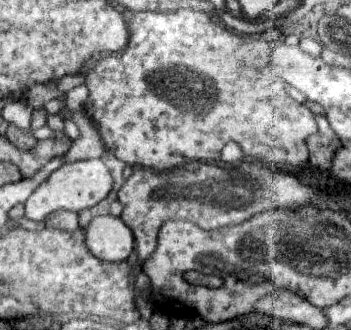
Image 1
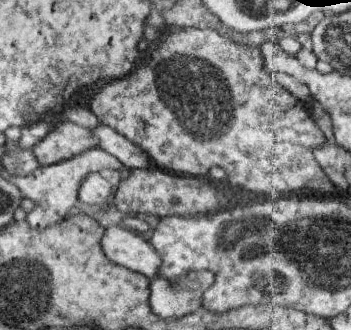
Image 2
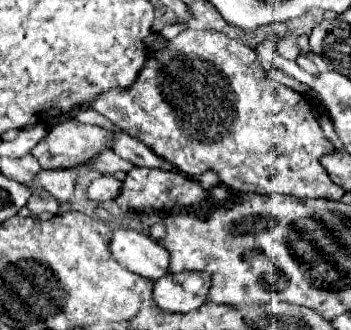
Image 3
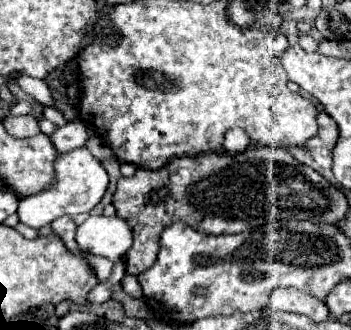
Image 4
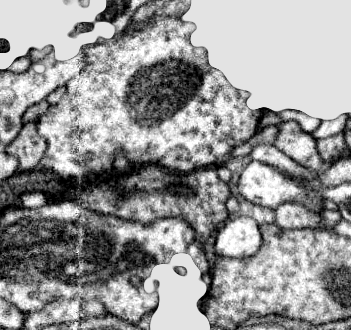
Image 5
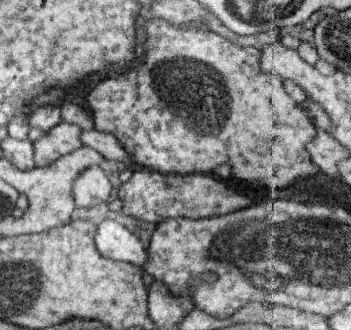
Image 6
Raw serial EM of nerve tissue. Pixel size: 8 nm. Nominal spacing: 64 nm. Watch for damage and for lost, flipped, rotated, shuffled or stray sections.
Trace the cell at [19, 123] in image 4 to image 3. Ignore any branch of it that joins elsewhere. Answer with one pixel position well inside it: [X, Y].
[25, 169]

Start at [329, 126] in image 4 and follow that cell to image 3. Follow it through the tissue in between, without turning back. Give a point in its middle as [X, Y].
[343, 170]

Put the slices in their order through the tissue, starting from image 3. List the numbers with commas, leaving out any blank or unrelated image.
3, 2, 6, 5, 1, 4

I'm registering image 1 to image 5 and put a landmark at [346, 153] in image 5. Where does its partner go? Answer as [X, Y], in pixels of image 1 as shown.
[4, 153]

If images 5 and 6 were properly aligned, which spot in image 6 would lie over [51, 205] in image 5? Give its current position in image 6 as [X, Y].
[299, 205]

